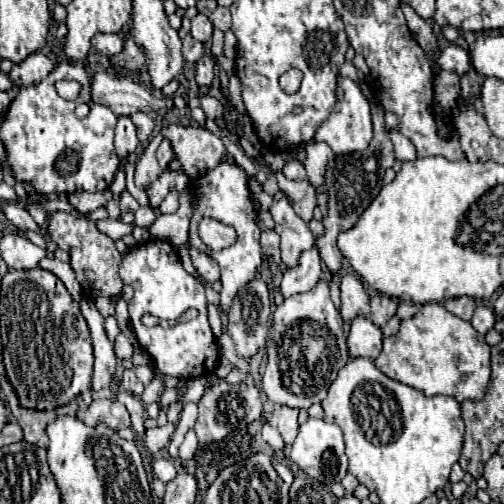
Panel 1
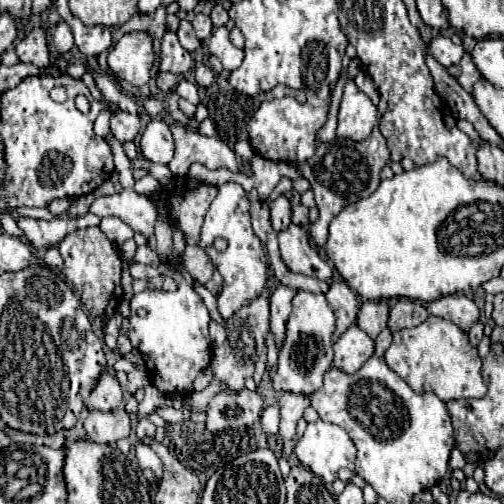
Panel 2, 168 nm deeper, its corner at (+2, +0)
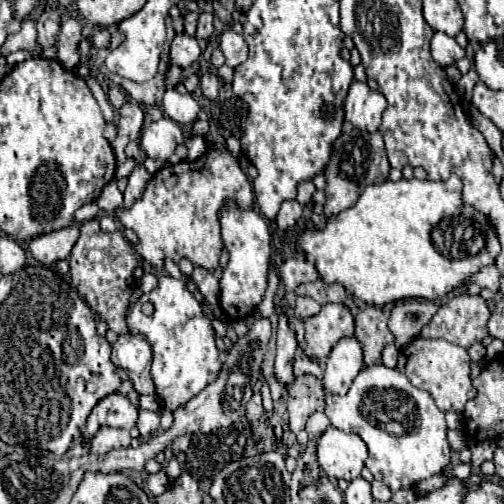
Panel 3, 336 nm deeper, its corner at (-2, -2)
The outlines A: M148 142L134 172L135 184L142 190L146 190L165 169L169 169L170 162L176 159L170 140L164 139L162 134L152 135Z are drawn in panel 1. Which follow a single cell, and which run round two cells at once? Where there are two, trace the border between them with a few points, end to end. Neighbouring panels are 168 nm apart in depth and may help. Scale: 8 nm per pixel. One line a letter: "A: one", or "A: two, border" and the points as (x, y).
A: two, border (164, 139), (155, 150), (156, 161), (164, 169)

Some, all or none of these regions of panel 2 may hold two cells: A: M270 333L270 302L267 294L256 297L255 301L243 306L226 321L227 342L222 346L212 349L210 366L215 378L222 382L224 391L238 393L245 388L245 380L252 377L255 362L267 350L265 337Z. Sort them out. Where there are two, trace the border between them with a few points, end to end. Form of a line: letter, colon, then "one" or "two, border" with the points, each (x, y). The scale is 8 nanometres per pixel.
A: one

